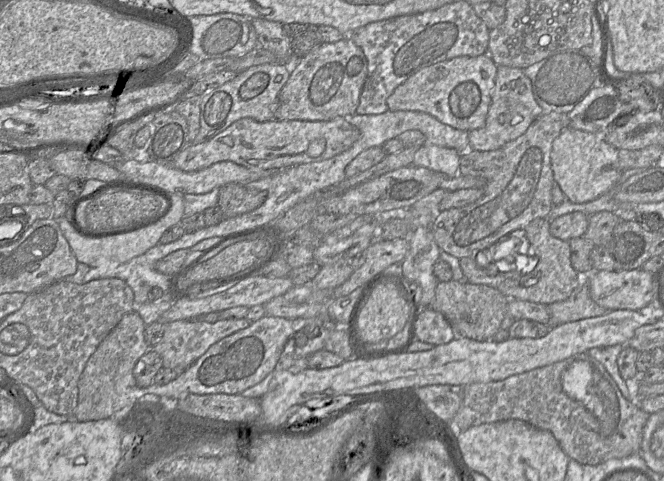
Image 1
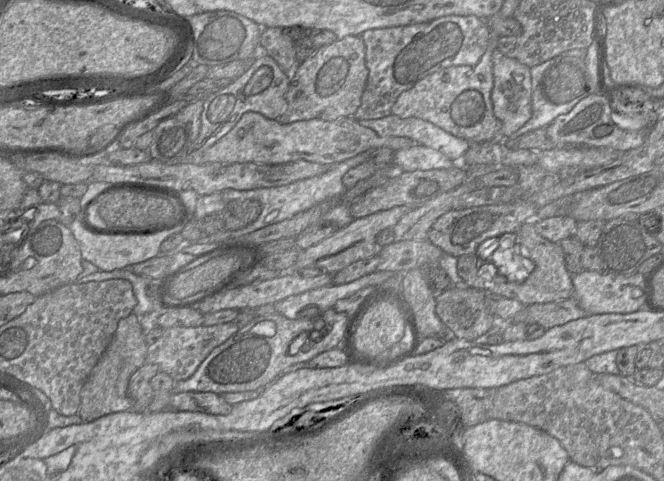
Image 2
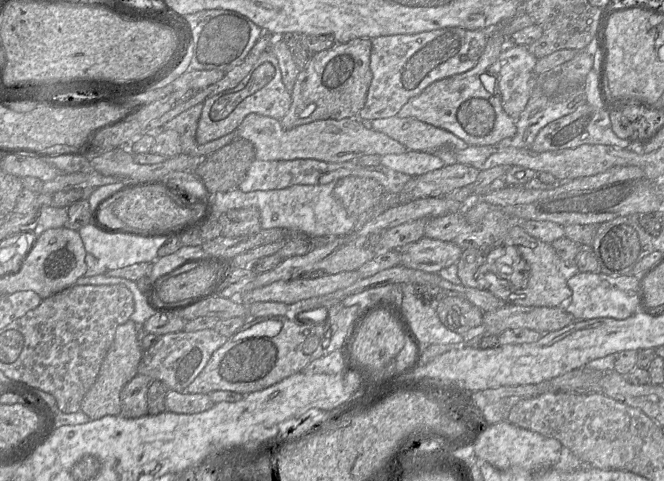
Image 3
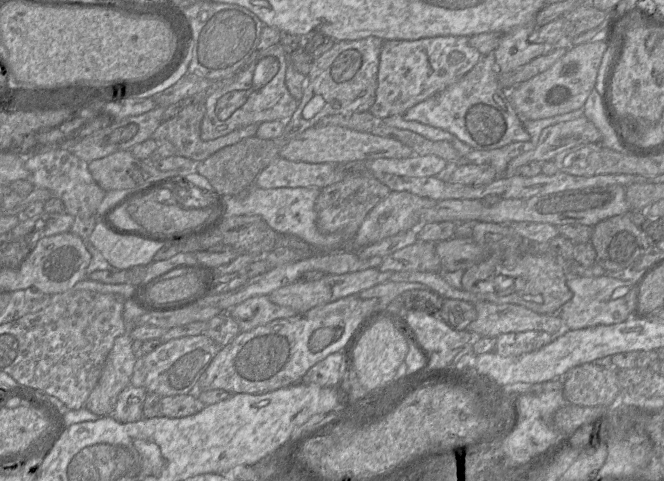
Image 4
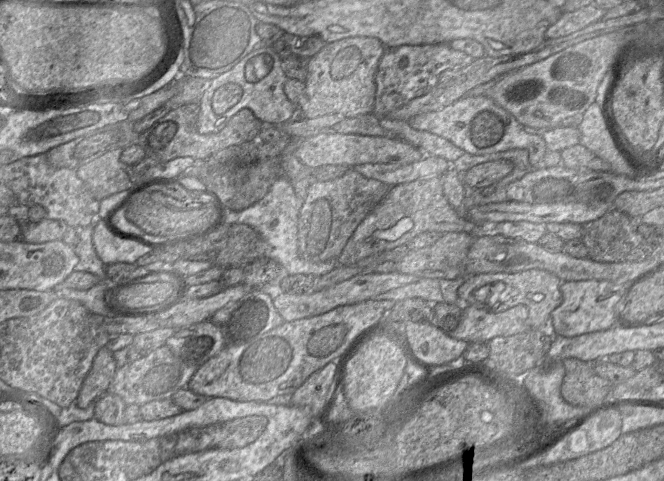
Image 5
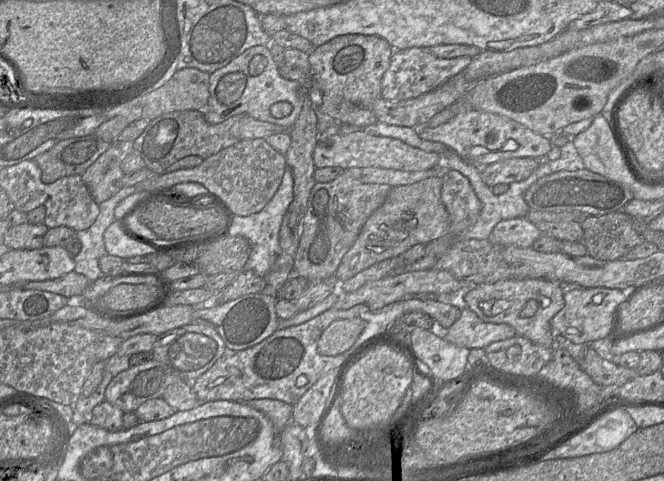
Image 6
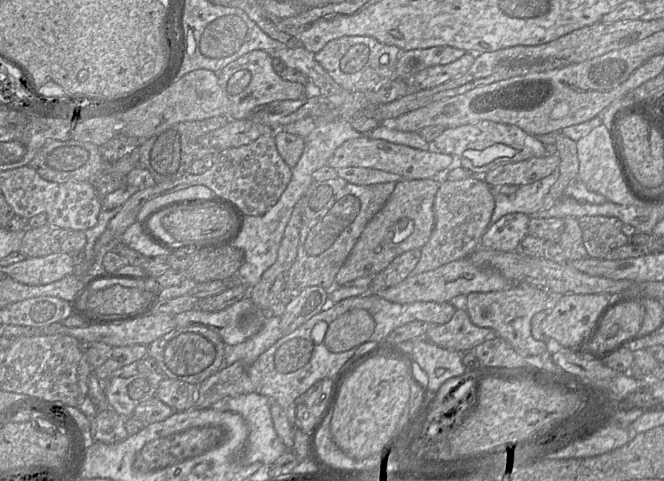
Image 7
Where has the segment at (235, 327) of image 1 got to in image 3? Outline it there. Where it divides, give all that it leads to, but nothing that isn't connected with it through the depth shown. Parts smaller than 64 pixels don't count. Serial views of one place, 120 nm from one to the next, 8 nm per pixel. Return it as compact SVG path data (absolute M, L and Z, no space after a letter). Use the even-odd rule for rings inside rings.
M214 329L164 334L149 349L143 350L138 373L159 380L168 391L185 392L187 386L205 368L212 354L227 340L228 338L220 335Z

